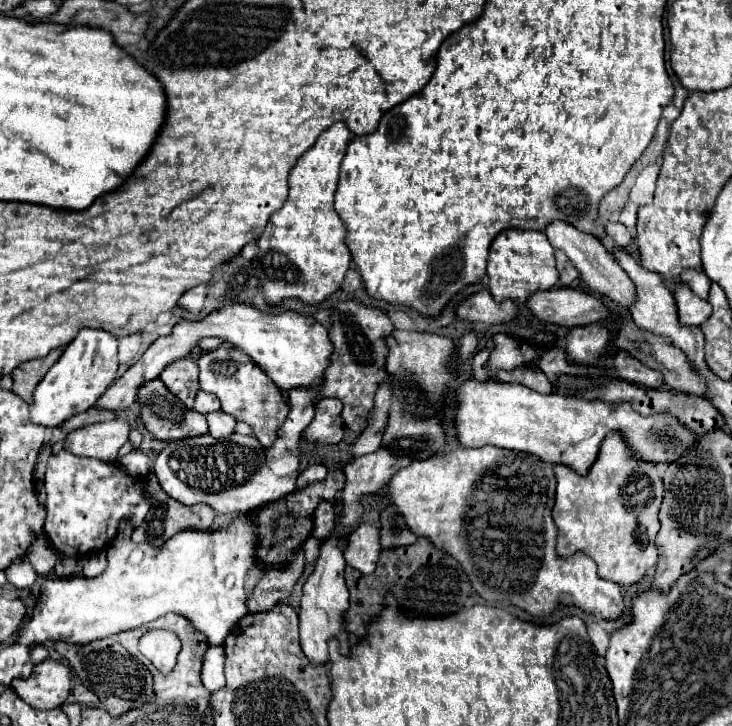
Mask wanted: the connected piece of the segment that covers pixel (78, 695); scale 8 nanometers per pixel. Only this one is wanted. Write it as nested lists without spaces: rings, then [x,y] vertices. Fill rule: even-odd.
[[[76,685],[74,691],[72,691],[72,695],[74,695],[74,699],[76,699],[78,705],[92,705],[92,707],[98,705],[98,697],[92,691],[88,691],[84,685]]]

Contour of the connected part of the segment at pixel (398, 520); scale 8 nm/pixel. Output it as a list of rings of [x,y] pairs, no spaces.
[[[386,503],[386,509],[380,513],[380,535],[382,535],[382,549],[396,549],[396,547],[408,547],[418,537],[408,529],[402,515]]]

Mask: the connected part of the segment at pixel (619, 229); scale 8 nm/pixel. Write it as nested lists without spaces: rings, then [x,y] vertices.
[[[608,223],[608,225],[606,225],[606,233],[608,233],[608,239],[610,239],[616,247],[626,247],[626,245],[632,241],[630,231],[628,231],[624,225],[620,225],[620,223]]]

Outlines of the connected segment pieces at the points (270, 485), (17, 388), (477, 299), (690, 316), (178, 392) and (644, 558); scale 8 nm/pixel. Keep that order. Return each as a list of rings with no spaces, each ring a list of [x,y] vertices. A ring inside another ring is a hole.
[[[320,387],[314,389],[292,389],[288,391],[290,399],[290,415],[280,425],[280,435],[272,447],[262,447],[256,437],[244,437],[234,433],[232,437],[226,439],[216,439],[212,435],[200,435],[192,439],[180,439],[180,441],[170,441],[154,459],[154,473],[158,477],[160,487],[176,501],[184,505],[196,505],[196,503],[206,503],[214,509],[216,515],[226,515],[226,513],[238,513],[238,511],[250,511],[256,509],[268,501],[286,497],[296,489],[296,479],[300,475],[300,437],[302,431],[312,423],[314,417],[314,393]]]
[[[54,349],[44,359],[32,359],[32,361],[24,361],[22,365],[18,365],[12,371],[12,379],[14,379],[12,391],[18,397],[22,397],[26,403],[32,403],[32,393],[34,393],[36,385],[42,381],[42,377],[48,373],[48,369],[60,359],[60,355],[62,355],[62,349]]]
[[[482,289],[474,295],[470,295],[464,303],[458,307],[458,317],[466,321],[480,321],[488,325],[496,323],[508,323],[518,315],[518,307],[514,301],[502,301],[500,305],[492,299],[492,295]]]
[[[686,283],[676,285],[674,297],[676,297],[676,309],[680,311],[682,325],[702,325],[713,313],[712,305],[696,297]]]
[[[178,359],[172,365],[168,365],[162,375],[162,383],[188,407],[194,407],[194,397],[200,391],[198,387],[198,365],[194,359]]]
[[[610,433],[588,475],[582,477],[566,465],[556,465],[554,473],[558,487],[552,519],[558,527],[558,557],[566,559],[582,551],[596,561],[602,579],[614,581],[622,589],[636,585],[658,563],[654,537],[660,529],[658,509],[664,495],[662,467],[634,459],[622,435]]]

